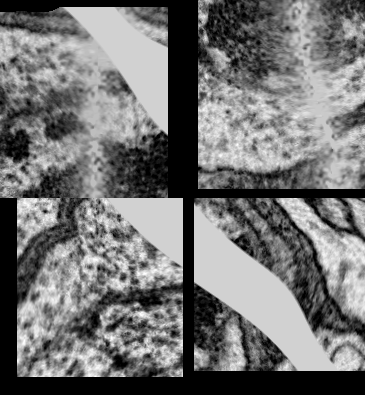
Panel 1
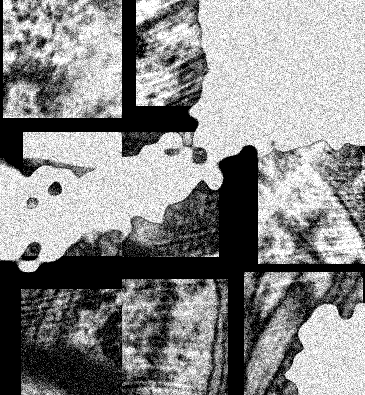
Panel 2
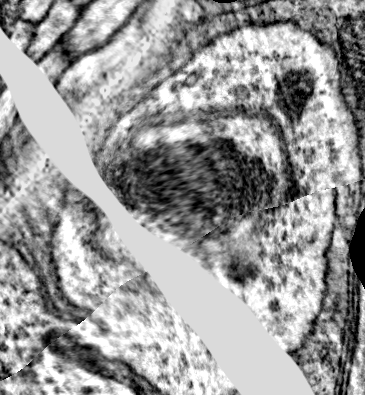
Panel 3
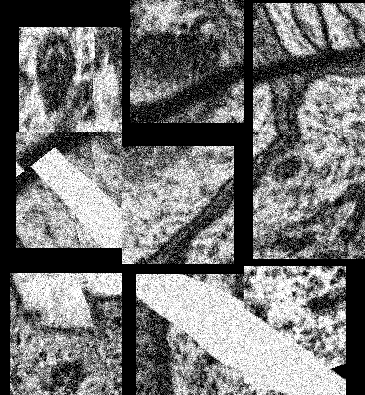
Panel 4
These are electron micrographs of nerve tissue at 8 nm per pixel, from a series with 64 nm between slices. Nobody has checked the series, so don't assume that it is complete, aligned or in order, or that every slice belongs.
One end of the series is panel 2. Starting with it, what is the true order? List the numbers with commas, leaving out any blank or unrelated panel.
2, 1, 4, 3

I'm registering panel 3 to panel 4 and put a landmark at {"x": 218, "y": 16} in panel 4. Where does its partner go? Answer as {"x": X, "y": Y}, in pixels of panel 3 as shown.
{"x": 98, "y": 143}

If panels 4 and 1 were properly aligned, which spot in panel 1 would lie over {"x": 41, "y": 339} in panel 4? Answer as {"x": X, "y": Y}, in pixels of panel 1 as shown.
{"x": 213, "y": 173}

